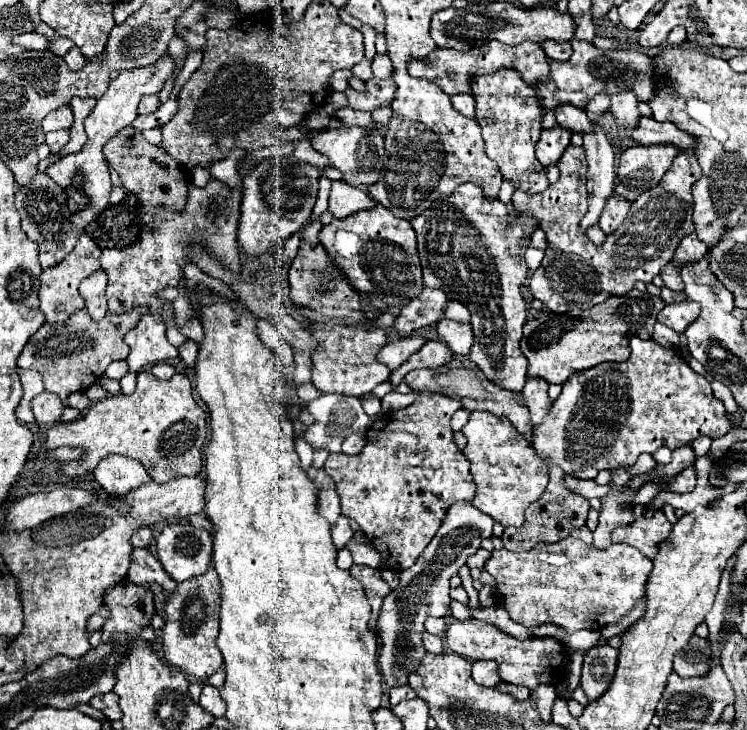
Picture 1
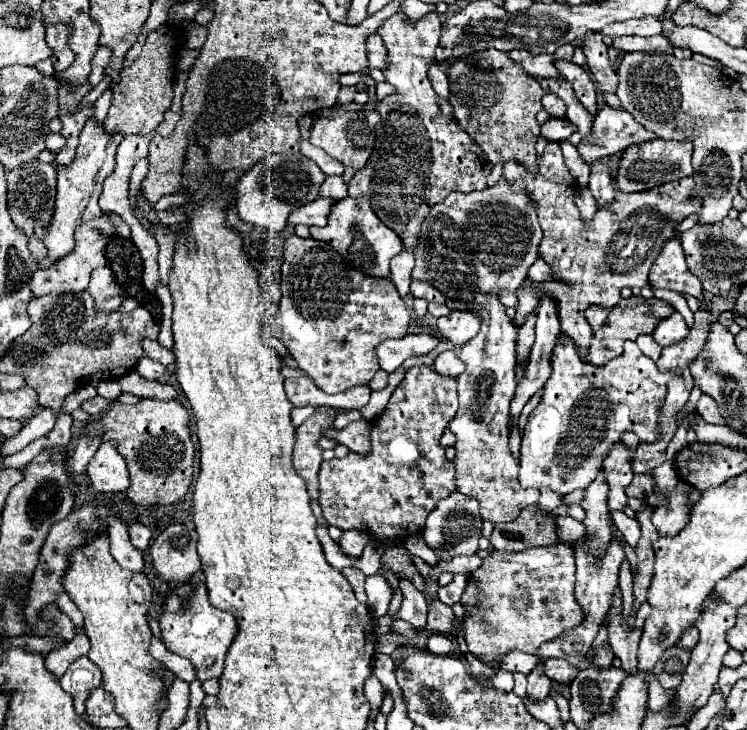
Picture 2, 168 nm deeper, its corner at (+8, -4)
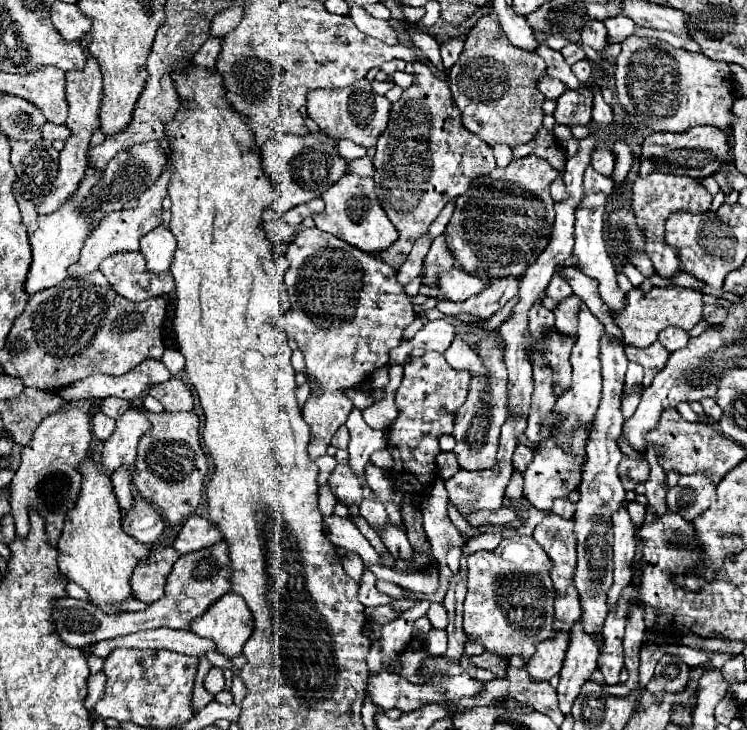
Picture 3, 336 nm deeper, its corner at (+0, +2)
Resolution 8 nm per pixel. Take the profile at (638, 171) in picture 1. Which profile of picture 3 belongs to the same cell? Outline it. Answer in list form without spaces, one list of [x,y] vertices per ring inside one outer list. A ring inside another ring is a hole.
[[[699,125],[683,133],[653,133],[643,141],[641,175],[649,175],[651,171],[657,169],[665,173],[703,179],[707,175],[717,173],[717,169],[725,161],[729,161],[729,157],[731,157],[731,143],[727,135],[711,125]]]

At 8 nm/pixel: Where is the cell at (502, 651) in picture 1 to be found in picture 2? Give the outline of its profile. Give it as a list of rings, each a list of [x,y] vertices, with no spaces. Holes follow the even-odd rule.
[[[435,633],[435,635],[431,635],[429,641],[427,641],[427,649],[429,649],[431,653],[435,653],[435,655],[447,657],[447,655],[453,653],[453,643],[451,643],[451,639],[447,639],[445,633]]]

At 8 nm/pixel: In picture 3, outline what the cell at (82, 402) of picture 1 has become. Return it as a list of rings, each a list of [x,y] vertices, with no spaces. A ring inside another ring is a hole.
[[[97,411],[93,415],[93,433],[99,441],[107,441],[107,437],[113,433],[113,429],[115,429],[115,421],[111,417],[103,415],[101,411]]]

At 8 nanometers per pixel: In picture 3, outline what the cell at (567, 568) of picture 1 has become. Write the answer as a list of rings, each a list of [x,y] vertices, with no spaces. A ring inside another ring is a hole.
[[[511,537],[495,551],[467,557],[467,597],[463,603],[463,629],[487,651],[497,655],[523,655],[531,659],[537,645],[553,635],[553,599],[549,569],[551,559],[533,537]]]

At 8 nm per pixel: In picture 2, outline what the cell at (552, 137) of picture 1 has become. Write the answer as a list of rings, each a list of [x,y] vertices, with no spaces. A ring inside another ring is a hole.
[[[549,119],[547,123],[541,125],[541,137],[545,137],[547,141],[565,141],[571,133],[575,133],[573,125],[569,125],[567,119]]]

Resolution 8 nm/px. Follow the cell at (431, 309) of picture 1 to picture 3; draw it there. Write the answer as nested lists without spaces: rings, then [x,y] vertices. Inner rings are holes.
[[[441,233],[431,243],[431,249],[425,257],[425,277],[421,278],[421,283],[424,285],[438,287],[437,273],[447,271],[455,265],[455,257],[449,251],[445,239],[447,239],[447,233]]]

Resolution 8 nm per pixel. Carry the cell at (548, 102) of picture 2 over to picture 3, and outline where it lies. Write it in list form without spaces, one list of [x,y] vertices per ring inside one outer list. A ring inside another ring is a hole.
[[[543,75],[537,79],[537,89],[547,97],[547,99],[557,99],[563,91],[565,91],[565,85],[549,75]]]

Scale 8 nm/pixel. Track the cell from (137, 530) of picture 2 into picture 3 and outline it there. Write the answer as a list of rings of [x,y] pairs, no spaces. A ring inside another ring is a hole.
[[[135,497],[133,507],[121,519],[121,527],[127,535],[139,539],[145,545],[151,545],[163,533],[165,523],[153,503],[145,501],[143,497]]]

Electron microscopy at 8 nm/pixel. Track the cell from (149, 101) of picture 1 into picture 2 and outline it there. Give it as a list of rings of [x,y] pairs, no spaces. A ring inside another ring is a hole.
[[[161,25],[157,31],[149,33],[141,55],[135,59],[131,67],[125,67],[119,75],[119,81],[111,87],[113,101],[109,107],[109,115],[105,119],[105,127],[109,131],[119,131],[123,135],[151,133],[161,121],[165,111],[173,99],[173,75],[177,53],[181,49],[181,31],[169,25]]]

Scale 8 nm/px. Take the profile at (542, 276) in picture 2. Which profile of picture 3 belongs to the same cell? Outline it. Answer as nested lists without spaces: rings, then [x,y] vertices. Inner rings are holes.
[[[561,269],[561,277],[571,285],[573,293],[581,297],[581,301],[587,305],[587,309],[603,323],[605,331],[599,343],[599,361],[601,361],[601,377],[603,377],[603,399],[597,409],[593,431],[589,435],[587,443],[587,461],[581,473],[581,485],[579,493],[581,499],[577,501],[575,509],[575,535],[577,535],[577,569],[573,575],[573,585],[579,591],[581,601],[581,623],[583,631],[591,635],[599,649],[603,647],[603,623],[609,613],[607,607],[607,593],[613,585],[613,527],[609,527],[609,515],[621,507],[625,499],[625,489],[621,485],[621,479],[617,475],[617,465],[623,459],[621,451],[617,451],[615,437],[621,435],[623,429],[623,415],[621,415],[621,391],[625,383],[625,371],[627,371],[627,355],[621,345],[621,329],[617,327],[609,307],[601,303],[599,291],[597,291],[597,279],[587,277],[579,269]]]

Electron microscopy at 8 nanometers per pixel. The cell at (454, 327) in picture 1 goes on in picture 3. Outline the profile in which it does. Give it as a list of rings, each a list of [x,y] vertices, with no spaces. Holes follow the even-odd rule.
[[[499,277],[493,279],[491,287],[483,289],[481,293],[469,297],[463,303],[451,303],[451,301],[439,301],[437,309],[445,315],[457,315],[457,313],[471,313],[481,319],[489,319],[493,313],[497,313],[511,297],[517,295],[521,277]]]

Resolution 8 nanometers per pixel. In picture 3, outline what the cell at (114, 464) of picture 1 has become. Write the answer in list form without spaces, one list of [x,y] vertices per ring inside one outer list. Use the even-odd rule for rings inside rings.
[[[127,409],[121,419],[117,419],[117,427],[113,435],[103,443],[103,467],[107,471],[115,471],[121,465],[135,463],[139,439],[151,429],[151,421],[137,409]]]

